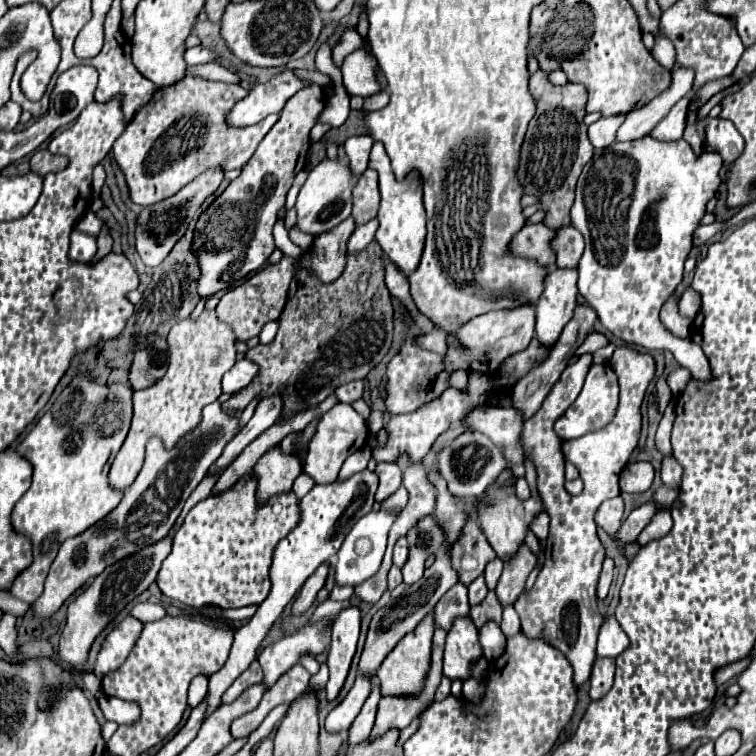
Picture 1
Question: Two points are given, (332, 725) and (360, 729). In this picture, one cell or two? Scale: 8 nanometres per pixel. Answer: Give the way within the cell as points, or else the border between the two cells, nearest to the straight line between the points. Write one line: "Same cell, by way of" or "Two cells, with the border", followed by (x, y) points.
Two cells, with the border (344, 736), (348, 732), (350, 725), (354, 722), (354, 719), (358, 716), (358, 713), (362, 710), (366, 699), (370, 696), (376, 683)

